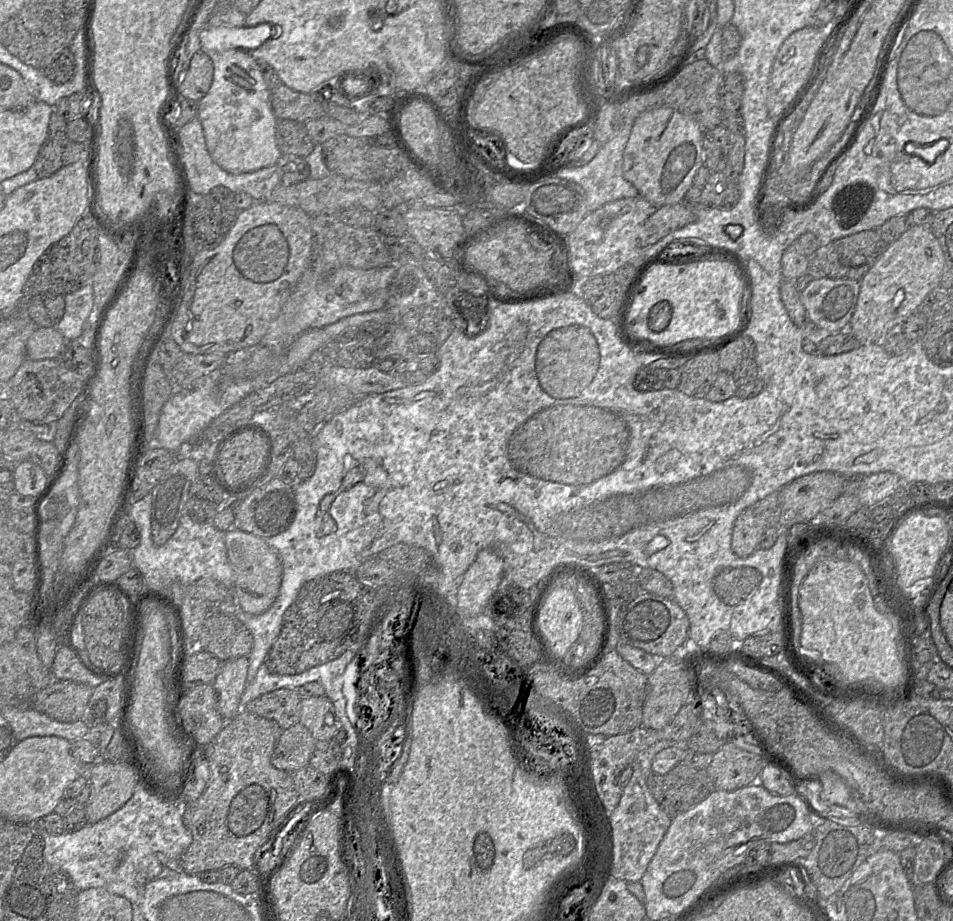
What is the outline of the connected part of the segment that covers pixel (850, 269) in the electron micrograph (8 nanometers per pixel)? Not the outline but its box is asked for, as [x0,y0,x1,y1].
[807,229,888,281]

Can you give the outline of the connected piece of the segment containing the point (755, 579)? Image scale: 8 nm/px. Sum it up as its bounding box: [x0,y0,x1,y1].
[713,567,761,607]

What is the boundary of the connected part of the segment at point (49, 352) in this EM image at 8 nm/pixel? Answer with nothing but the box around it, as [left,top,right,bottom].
[26,327,65,361]

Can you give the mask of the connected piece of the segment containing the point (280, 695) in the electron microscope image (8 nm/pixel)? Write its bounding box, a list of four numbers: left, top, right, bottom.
[245,688,301,730]

